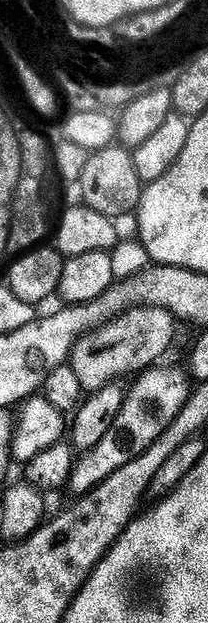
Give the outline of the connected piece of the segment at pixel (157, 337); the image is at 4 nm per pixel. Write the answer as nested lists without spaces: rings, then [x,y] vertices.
[[[160,307],[129,309],[75,342],[68,364],[87,394],[99,393],[104,387],[121,382],[121,377],[133,378],[157,366],[174,341],[174,325],[173,314]]]

